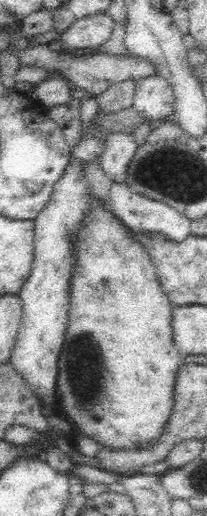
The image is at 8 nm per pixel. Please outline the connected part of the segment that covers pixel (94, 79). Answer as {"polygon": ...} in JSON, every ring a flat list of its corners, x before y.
{"polygon":[[48,44,26,46,22,50,16,50,22,65,32,65,43,68,48,72,57,72,65,77,72,86,83,89,89,93,100,94,111,85,125,81,138,80,156,75,155,66,146,59,133,54,110,54,98,52,95,54,82,55,69,51,55,52]]}

